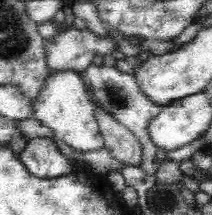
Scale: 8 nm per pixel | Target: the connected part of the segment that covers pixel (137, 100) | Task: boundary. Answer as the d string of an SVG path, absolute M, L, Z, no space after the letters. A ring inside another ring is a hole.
M92 62L82 73L83 76L89 80L91 94L93 94L93 98L99 100L99 105L137 136L137 139L141 142L143 148L140 167L147 174L155 176L157 171L156 166L154 166L156 145L148 139L146 126L148 126L148 120L152 120L152 118L160 112L160 106L150 102L150 99L142 94L142 91L138 89L136 79L134 79L132 75L126 74L125 72L118 70L116 67L108 67L103 64L95 64Z

